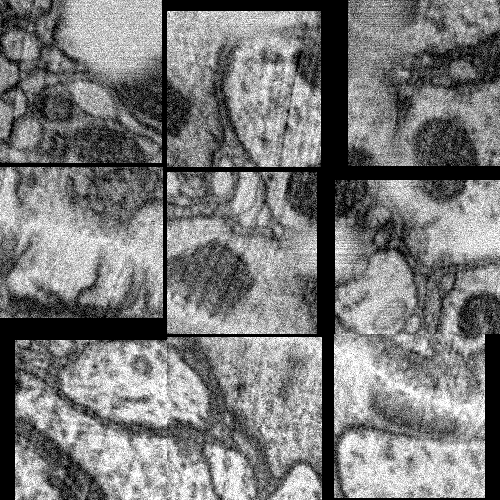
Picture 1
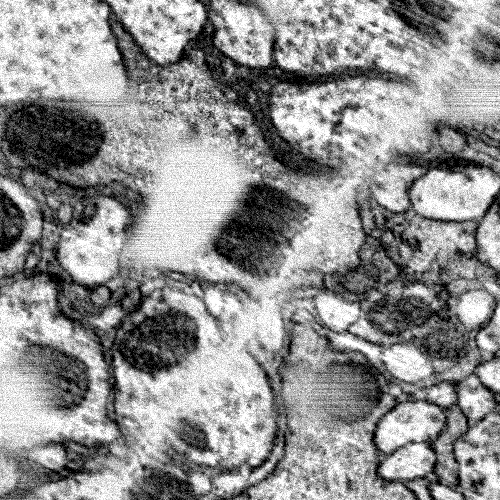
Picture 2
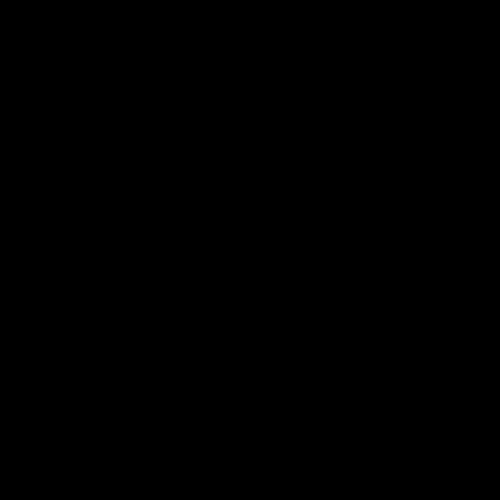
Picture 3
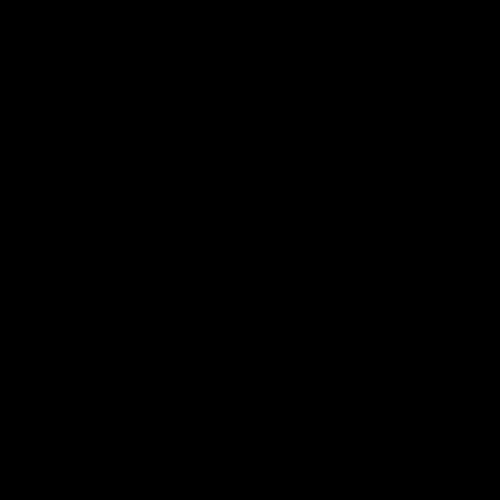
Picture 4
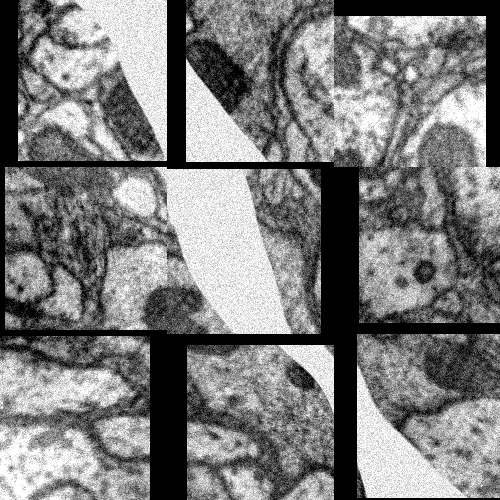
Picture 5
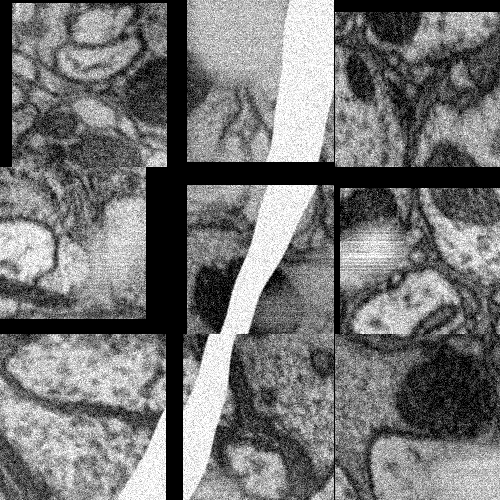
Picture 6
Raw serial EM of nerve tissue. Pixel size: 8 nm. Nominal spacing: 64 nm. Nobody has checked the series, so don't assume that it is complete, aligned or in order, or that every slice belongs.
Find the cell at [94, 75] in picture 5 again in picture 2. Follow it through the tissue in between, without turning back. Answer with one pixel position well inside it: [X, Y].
[417, 420]

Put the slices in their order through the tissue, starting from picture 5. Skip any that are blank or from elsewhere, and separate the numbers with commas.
5, 6, 1, 2

